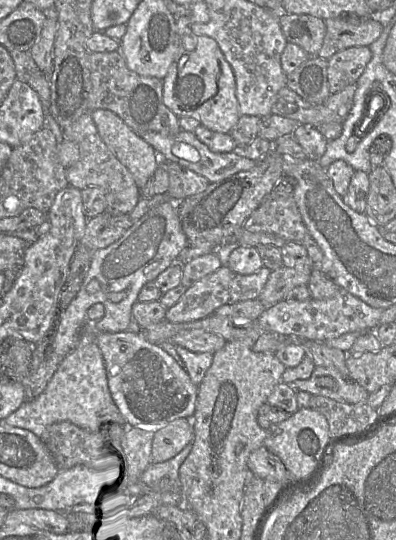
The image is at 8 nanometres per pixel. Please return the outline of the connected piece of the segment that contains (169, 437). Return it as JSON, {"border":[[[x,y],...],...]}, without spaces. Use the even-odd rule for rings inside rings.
{"border":[[[177,419],[154,432],[151,462],[165,462],[180,453],[194,439],[191,419]]]}

